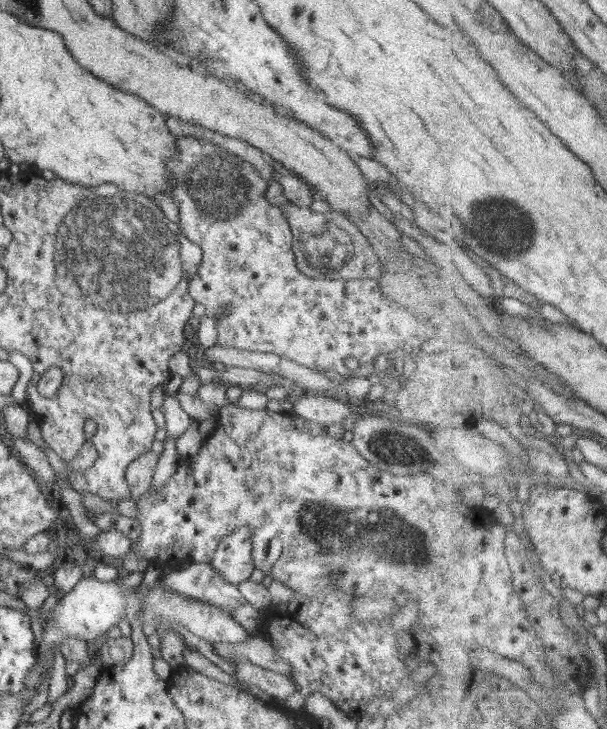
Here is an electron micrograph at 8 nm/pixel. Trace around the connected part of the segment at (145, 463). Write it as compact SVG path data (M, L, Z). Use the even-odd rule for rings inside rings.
M151 451L130 462L126 470L130 496L138 498L141 494L149 492L157 464L158 456Z

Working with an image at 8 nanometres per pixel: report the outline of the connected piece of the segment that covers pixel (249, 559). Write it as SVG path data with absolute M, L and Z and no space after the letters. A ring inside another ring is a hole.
M238 526L221 538L210 563L230 584L238 586L250 578L255 568L250 526Z

